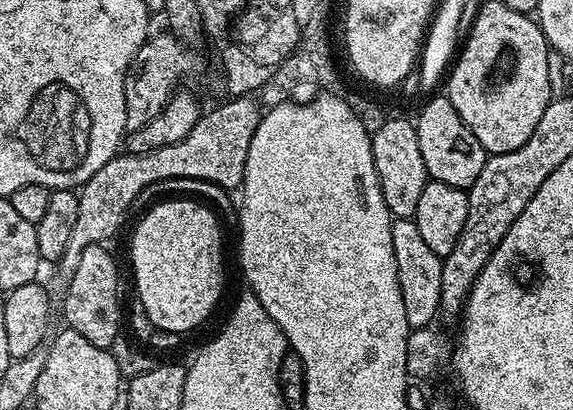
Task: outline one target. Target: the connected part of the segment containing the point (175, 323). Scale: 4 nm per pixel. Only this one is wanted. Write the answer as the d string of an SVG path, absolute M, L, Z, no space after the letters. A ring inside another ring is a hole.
M172 198L146 211L132 234L132 274L136 277L135 297L158 329L184 336L187 330L202 325L219 304L224 290L224 238L215 212L188 198Z

